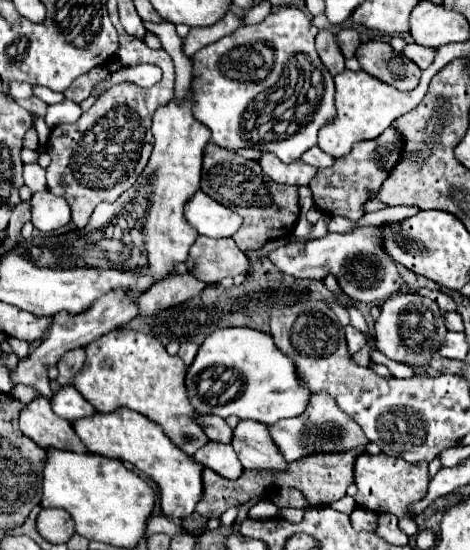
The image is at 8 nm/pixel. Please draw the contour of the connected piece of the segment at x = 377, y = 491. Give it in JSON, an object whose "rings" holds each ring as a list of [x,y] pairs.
{"rings":[[[362,453],[354,463],[354,481],[358,487],[358,493],[354,497],[358,507],[366,507],[370,511],[388,511],[402,519],[410,515],[408,509],[414,503],[426,497],[430,473],[428,463],[406,463],[402,457],[386,457],[384,453]]]}

